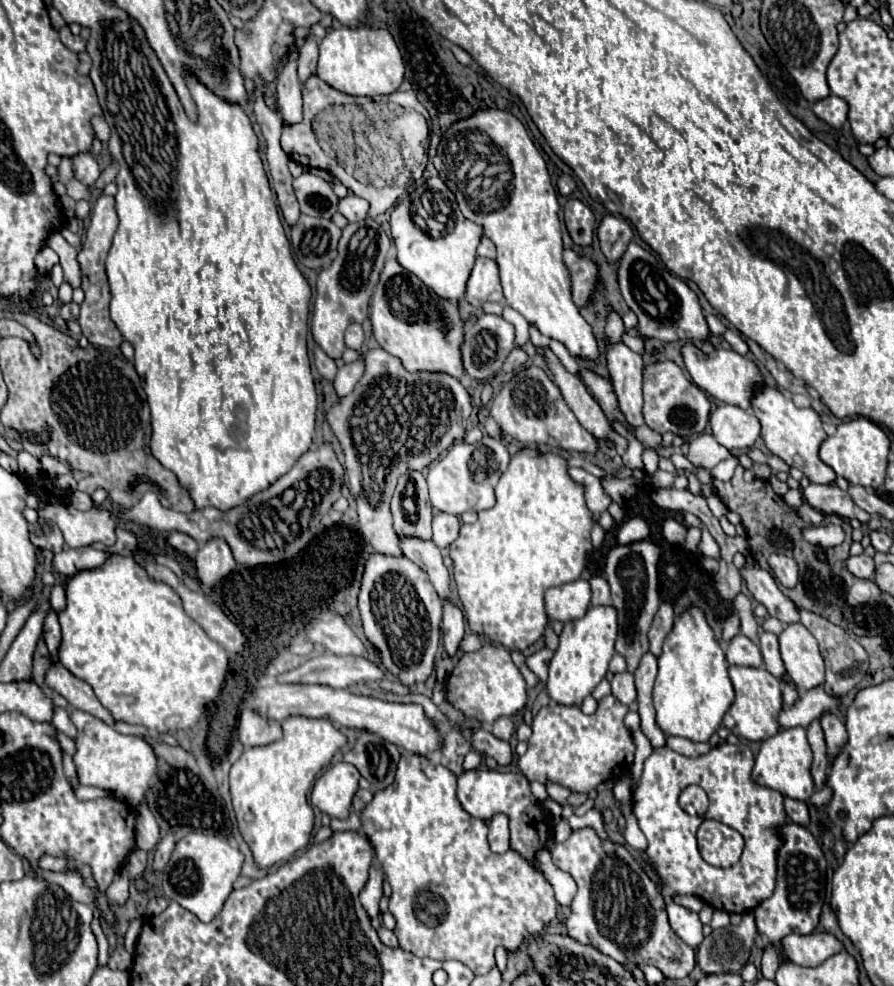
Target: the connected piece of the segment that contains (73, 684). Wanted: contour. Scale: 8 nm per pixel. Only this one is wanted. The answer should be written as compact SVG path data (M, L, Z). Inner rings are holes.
M52 662L50 670L46 672L46 684L56 690L58 694L62 694L74 708L90 712L92 716L104 720L108 726L112 726L116 720L112 718L112 714L100 704L100 700L96 698L94 690L90 684L86 684L84 680L76 678L74 674L70 674L64 666L60 666L58 662Z

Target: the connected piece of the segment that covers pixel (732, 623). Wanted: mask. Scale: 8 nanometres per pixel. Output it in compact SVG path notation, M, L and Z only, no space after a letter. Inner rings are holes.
M732 612L732 616L730 616L730 618L724 622L724 626L722 626L722 640L724 640L724 642L732 640L732 638L738 634L738 630L740 630L740 620L738 620L736 612Z

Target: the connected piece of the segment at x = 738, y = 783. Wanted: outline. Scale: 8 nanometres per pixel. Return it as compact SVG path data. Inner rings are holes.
M740 742L738 746L716 746L698 758L686 758L668 746L662 746L644 762L644 778L632 794L632 812L648 840L646 854L658 870L662 896L668 902L674 894L694 894L716 910L742 914L754 910L760 900L772 896L776 886L776 858L784 844L780 828L788 822L788 816L782 806L782 796L758 786L750 778L752 764L754 756L746 742ZM690 784L698 784L710 798L706 818L720 820L742 834L746 846L738 866L714 868L702 860L696 844L696 830L702 824L702 818L686 814L678 804L680 792Z

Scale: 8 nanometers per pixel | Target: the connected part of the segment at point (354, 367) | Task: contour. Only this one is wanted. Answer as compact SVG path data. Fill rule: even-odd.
M360 350L358 360L344 364L338 370L338 374L334 378L334 388L336 388L338 396L346 396L348 392L352 392L352 388L356 386L356 380L360 380L360 376L364 374L364 356L366 356L366 350Z

